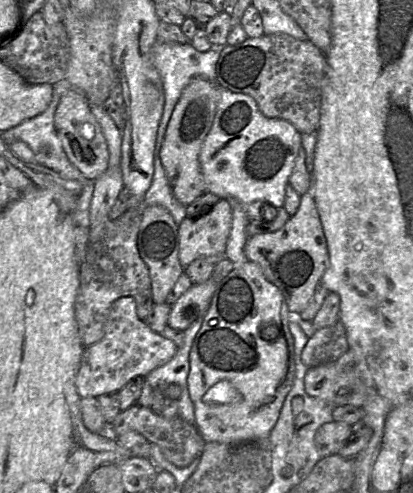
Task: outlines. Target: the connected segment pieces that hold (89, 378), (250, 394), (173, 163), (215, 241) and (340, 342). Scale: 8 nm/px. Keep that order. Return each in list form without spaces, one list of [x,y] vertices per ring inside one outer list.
[[[121,297],[111,305],[103,337],[95,344],[84,347],[75,379],[78,394],[80,397],[98,397],[117,393],[133,378],[145,377],[154,369],[169,362],[177,349],[173,341],[153,331],[139,319],[136,303],[132,297]]]
[[[251,261],[237,264],[218,283],[213,294],[211,304],[203,317],[201,327],[194,339],[190,351],[190,370],[188,375],[188,390],[194,405],[195,427],[207,442],[220,442],[230,445],[240,444],[256,440],[264,440],[269,437],[275,426],[286,396],[290,392],[296,375],[294,339],[289,330],[289,311],[283,294],[274,284],[263,275],[260,267]]]
[[[194,78],[183,89],[169,120],[162,146],[160,160],[174,197],[184,206],[206,192],[199,154],[215,117],[218,88],[215,81]]]
[[[220,199],[197,218],[185,217],[178,225],[179,261],[183,268],[200,257],[224,256],[231,230],[233,204]]]
[[[341,322],[318,329],[302,350],[302,363],[312,368],[335,362],[349,349],[345,328]]]

